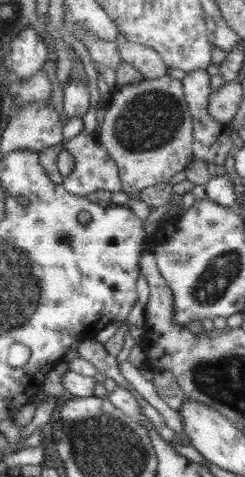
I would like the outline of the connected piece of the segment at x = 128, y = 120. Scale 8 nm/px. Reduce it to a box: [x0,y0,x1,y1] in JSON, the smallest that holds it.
[99,73,193,200]

